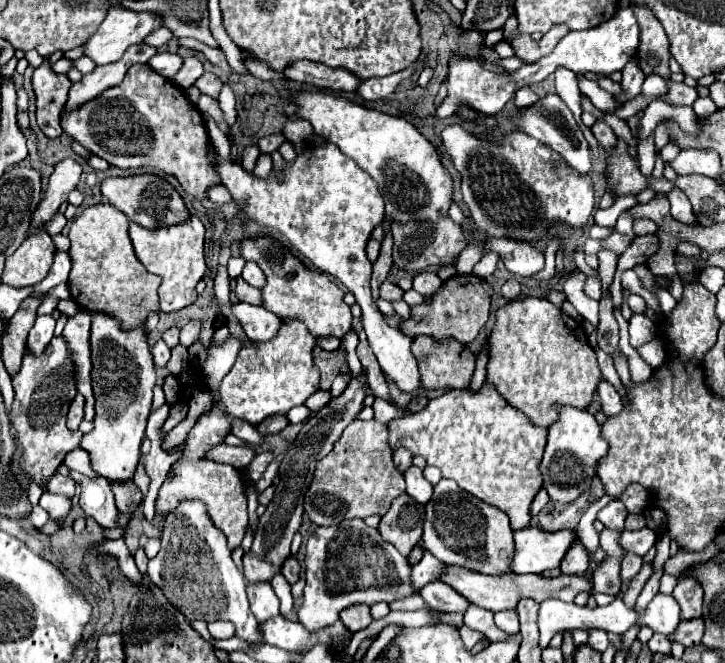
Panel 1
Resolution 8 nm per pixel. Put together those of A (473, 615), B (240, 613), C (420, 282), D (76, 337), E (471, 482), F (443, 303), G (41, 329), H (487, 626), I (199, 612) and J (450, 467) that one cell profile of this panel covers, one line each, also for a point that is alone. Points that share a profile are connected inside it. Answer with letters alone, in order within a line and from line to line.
A H
B I
C
D
E J
F
G

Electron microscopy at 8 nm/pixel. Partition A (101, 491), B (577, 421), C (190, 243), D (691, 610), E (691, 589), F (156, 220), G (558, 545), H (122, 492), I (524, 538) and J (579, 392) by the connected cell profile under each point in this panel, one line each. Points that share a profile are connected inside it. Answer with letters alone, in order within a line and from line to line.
A
B
C
D E
F
G I
H
J

